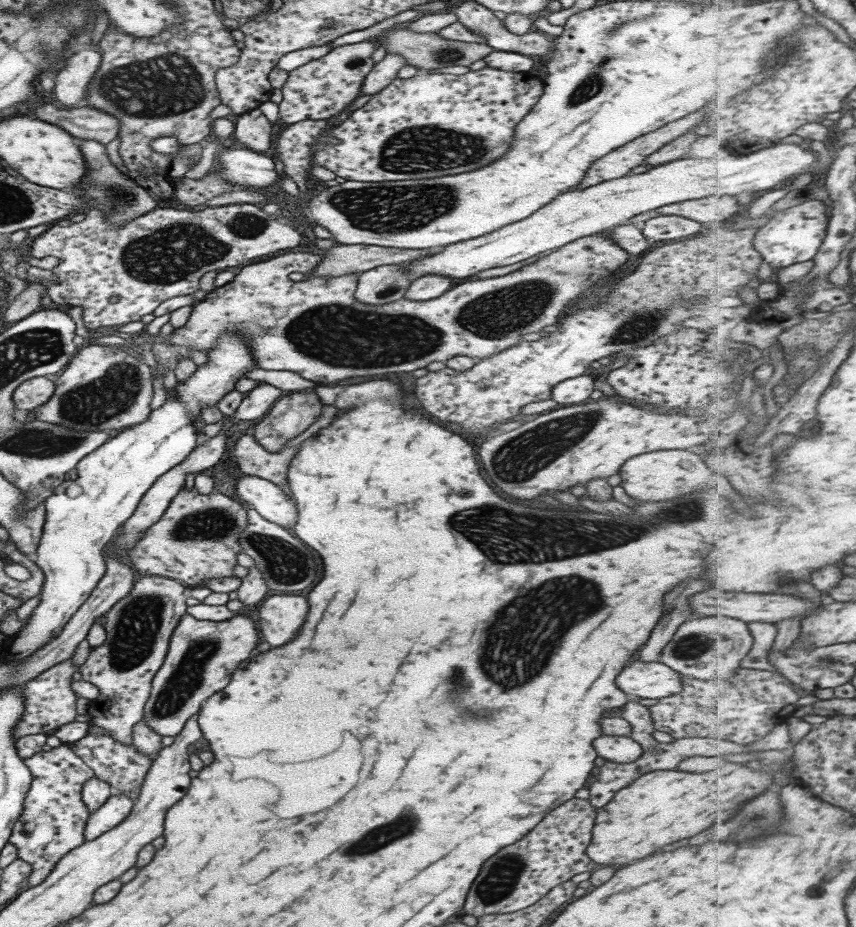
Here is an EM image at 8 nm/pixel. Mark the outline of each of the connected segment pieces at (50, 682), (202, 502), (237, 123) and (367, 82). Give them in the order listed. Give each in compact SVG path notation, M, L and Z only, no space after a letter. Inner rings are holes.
M71 657L59 664L54 664L49 668L41 671L37 676L29 679L24 688L21 688L21 696L23 696L22 704L24 711L20 720L14 724L13 738L18 739L20 736L28 734L53 734L56 728L73 721L75 718L75 702L77 700L72 687L70 686L70 676L77 671L71 663Z
M183 488L169 501L163 514L125 552L125 562L131 566L137 578L157 576L181 582L187 588L202 586L203 580L231 577L237 565L237 553L242 552L238 538L247 526L244 506L231 498L213 490L209 494L200 494L192 488Z
M259 108L232 119L234 123L233 138L246 149L261 154L270 154L273 143L269 137L272 124L261 114Z
M387 53L361 80L359 96L375 95L389 85L397 76L399 68L406 65L406 60L398 54Z

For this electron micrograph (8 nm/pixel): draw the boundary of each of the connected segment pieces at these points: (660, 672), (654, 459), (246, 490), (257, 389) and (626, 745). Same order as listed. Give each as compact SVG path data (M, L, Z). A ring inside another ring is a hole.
M631 662L617 674L617 688L635 699L664 699L681 690L680 674L659 662Z
M657 450L643 452L628 458L619 468L620 486L625 494L634 500L659 502L673 500L685 488L701 486L711 478L711 470L705 466L700 454L692 450Z
M244 474L237 481L236 493L265 520L286 530L296 523L296 504L272 482Z
M258 383L245 397L239 406L232 412L230 421L255 420L267 414L272 404L281 396L281 390L267 383Z
M601 735L593 740L594 751L605 761L617 764L633 763L640 757L641 747L631 736Z

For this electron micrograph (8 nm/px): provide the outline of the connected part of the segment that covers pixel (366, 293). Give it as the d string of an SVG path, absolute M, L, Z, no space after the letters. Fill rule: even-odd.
M403 263L376 266L359 273L354 297L363 304L384 305L403 297L410 281Z

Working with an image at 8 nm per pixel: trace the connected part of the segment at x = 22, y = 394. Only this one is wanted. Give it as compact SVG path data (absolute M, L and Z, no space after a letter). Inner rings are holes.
M37 376L29 380L21 380L21 384L12 392L12 402L18 412L24 412L27 416L34 408L47 402L55 390L52 378Z

